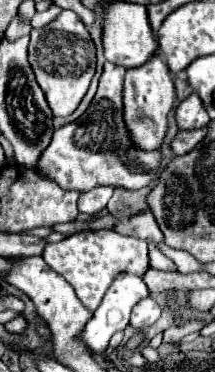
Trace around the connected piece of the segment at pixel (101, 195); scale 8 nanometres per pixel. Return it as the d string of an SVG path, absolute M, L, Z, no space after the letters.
M94 188L90 192L80 194L78 204L82 204L82 214L98 214L106 208L110 196L112 196L112 188Z

